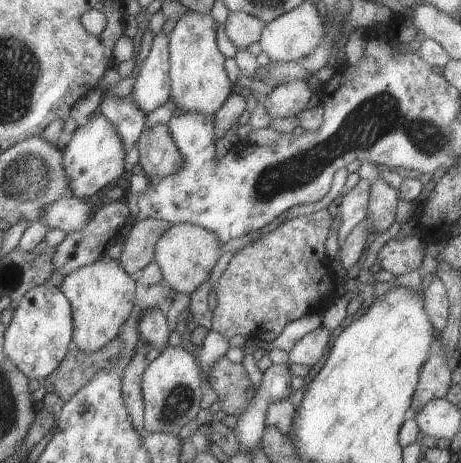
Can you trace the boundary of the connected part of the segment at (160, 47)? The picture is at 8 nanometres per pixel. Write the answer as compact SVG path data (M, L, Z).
M168 34L153 36L130 96L145 115L162 106L170 97Z

